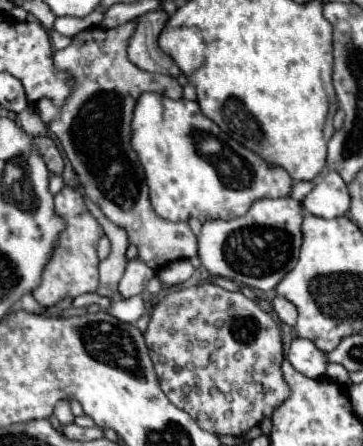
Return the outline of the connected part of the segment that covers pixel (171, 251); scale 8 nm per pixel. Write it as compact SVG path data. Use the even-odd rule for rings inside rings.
M133 19L125 25L119 25L115 29L87 29L87 31L73 35L71 45L67 49L55 51L55 55L53 55L55 65L69 71L75 77L71 95L67 97L63 107L55 107L49 99L41 99L35 107L37 107L41 121L61 141L67 159L71 161L81 185L85 187L85 195L105 213L105 217L109 221L127 229L129 241L139 247L141 261L145 261L153 269L161 269L163 265L167 265L175 259L195 257L197 255L197 237L193 235L187 221L177 221L177 223L163 221L163 217L159 217L151 209L149 187L147 187L147 179L143 173L143 165L139 163L139 157L131 147L131 117L133 117L133 109L135 109L135 103L141 93L153 91L153 93L159 93L159 95L165 95L171 99L181 99L183 89L175 77L143 71L127 59L127 39L131 39L135 27L137 27L137 19Z

